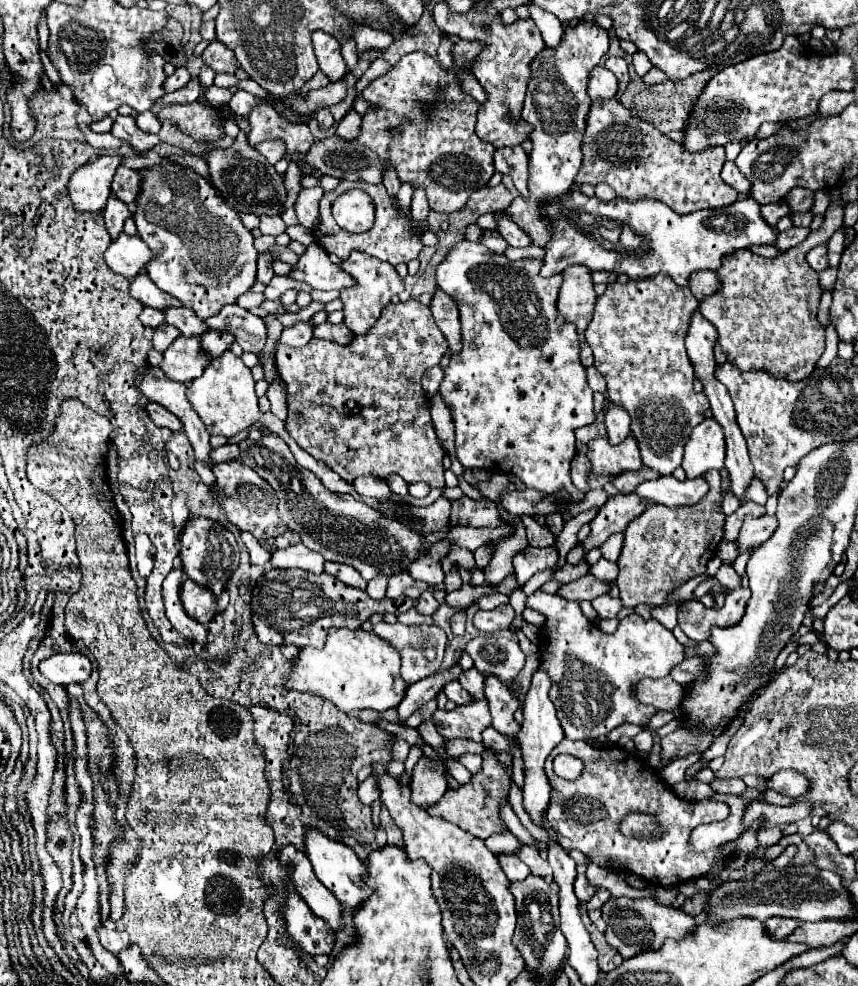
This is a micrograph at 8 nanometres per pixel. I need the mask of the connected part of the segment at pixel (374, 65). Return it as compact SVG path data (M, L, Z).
M376 59L371 63L369 69L362 75L356 84L356 92L360 95L370 82L379 76L384 76L386 72L392 70L392 64L383 59Z

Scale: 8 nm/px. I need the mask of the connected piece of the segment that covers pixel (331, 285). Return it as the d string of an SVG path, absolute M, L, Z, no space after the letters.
M310 244L306 248L288 276L318 290L342 290L354 284L354 280L344 270L340 270L338 264L328 260L328 254L318 244Z

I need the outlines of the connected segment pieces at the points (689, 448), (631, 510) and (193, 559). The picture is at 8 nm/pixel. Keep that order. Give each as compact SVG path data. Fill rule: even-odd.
M706 418L692 430L684 446L682 468L686 476L692 480L704 474L706 470L712 468L720 470L724 466L724 458L726 458L726 444L722 426L718 426L714 418Z
M616 494L606 500L606 504L598 510L596 518L590 522L590 536L584 542L586 550L602 546L602 542L616 532L624 532L626 526L638 518L646 508L646 500L632 494Z
M190 518L180 534L180 558L186 576L196 584L206 586L214 598L220 598L230 576L238 568L238 544L234 534L224 530L218 522L208 518Z

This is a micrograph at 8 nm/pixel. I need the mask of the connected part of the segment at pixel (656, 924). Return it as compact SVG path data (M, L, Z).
M610 898L602 906L602 918L608 924L606 940L612 948L616 948L622 954L622 958L632 958L648 948L660 948L664 938L678 940L678 938L684 938L688 932L694 932L694 928L696 928L692 916L688 916L676 908L660 906L660 904L652 902L650 898L640 898L640 900Z

